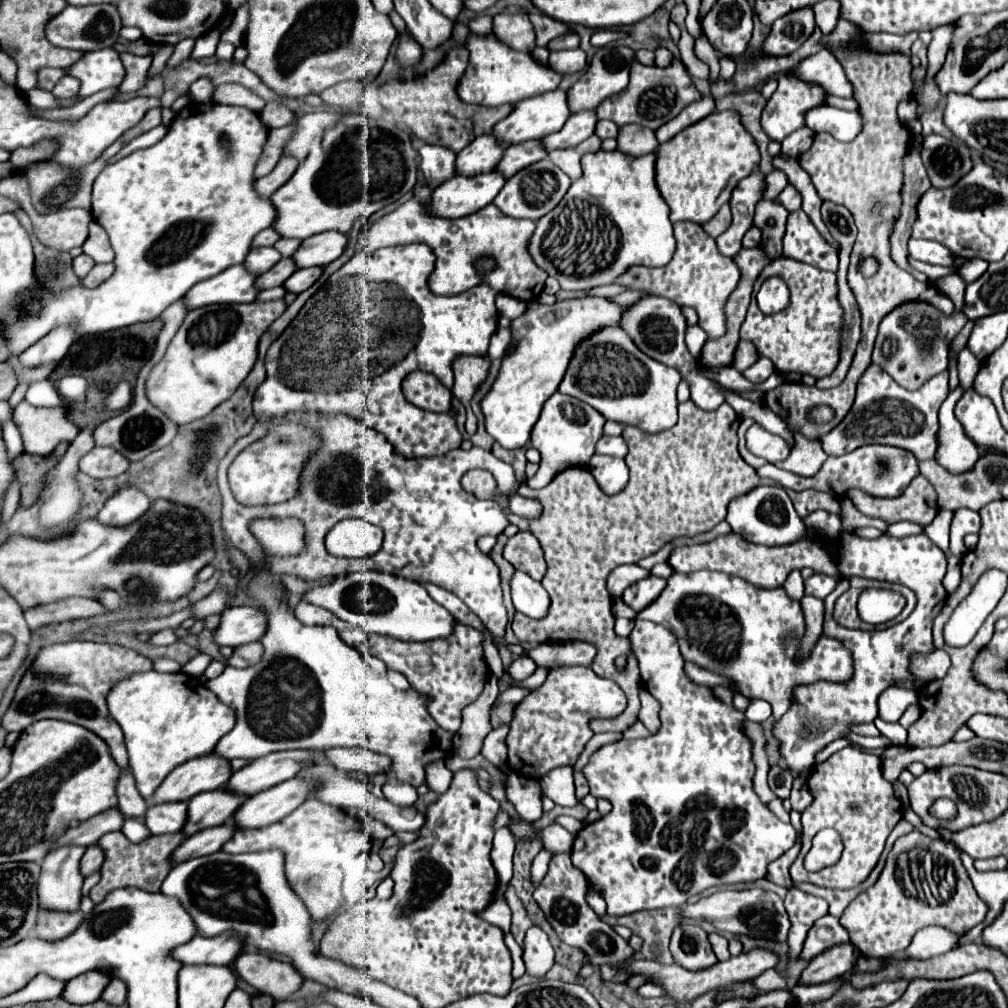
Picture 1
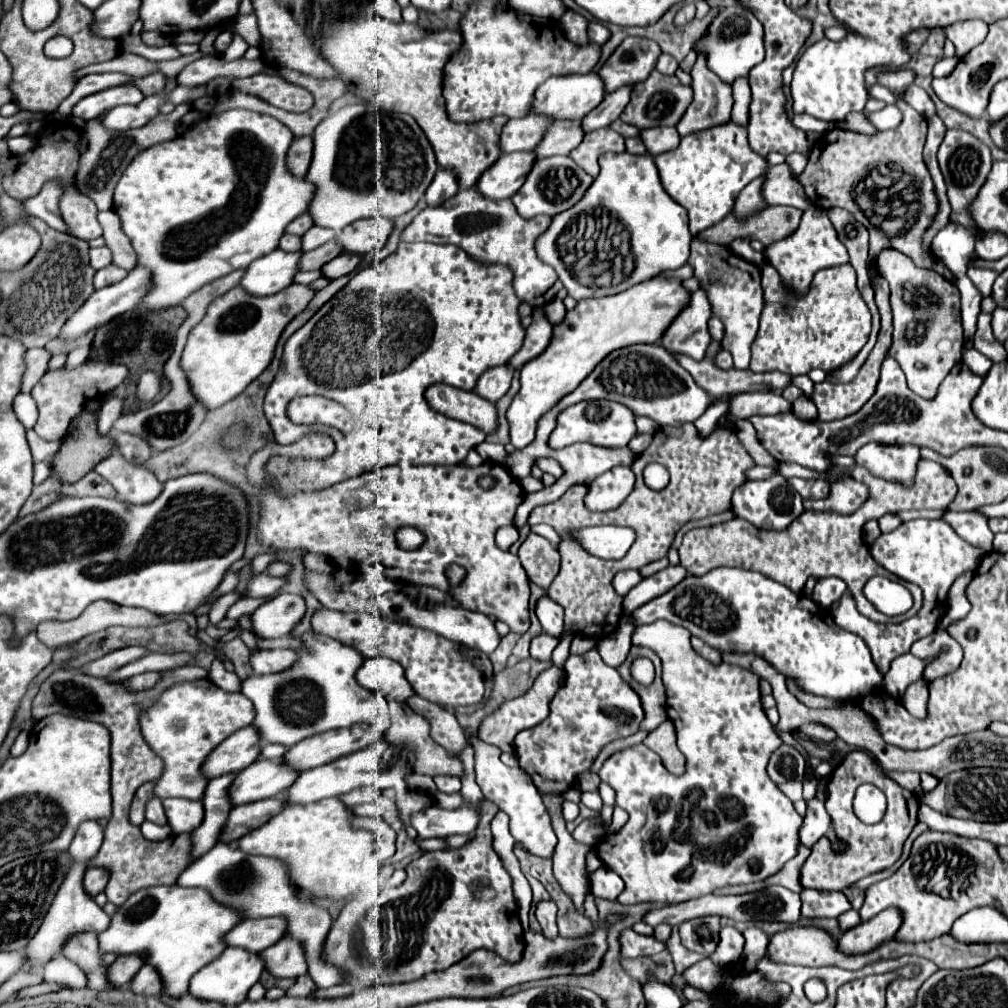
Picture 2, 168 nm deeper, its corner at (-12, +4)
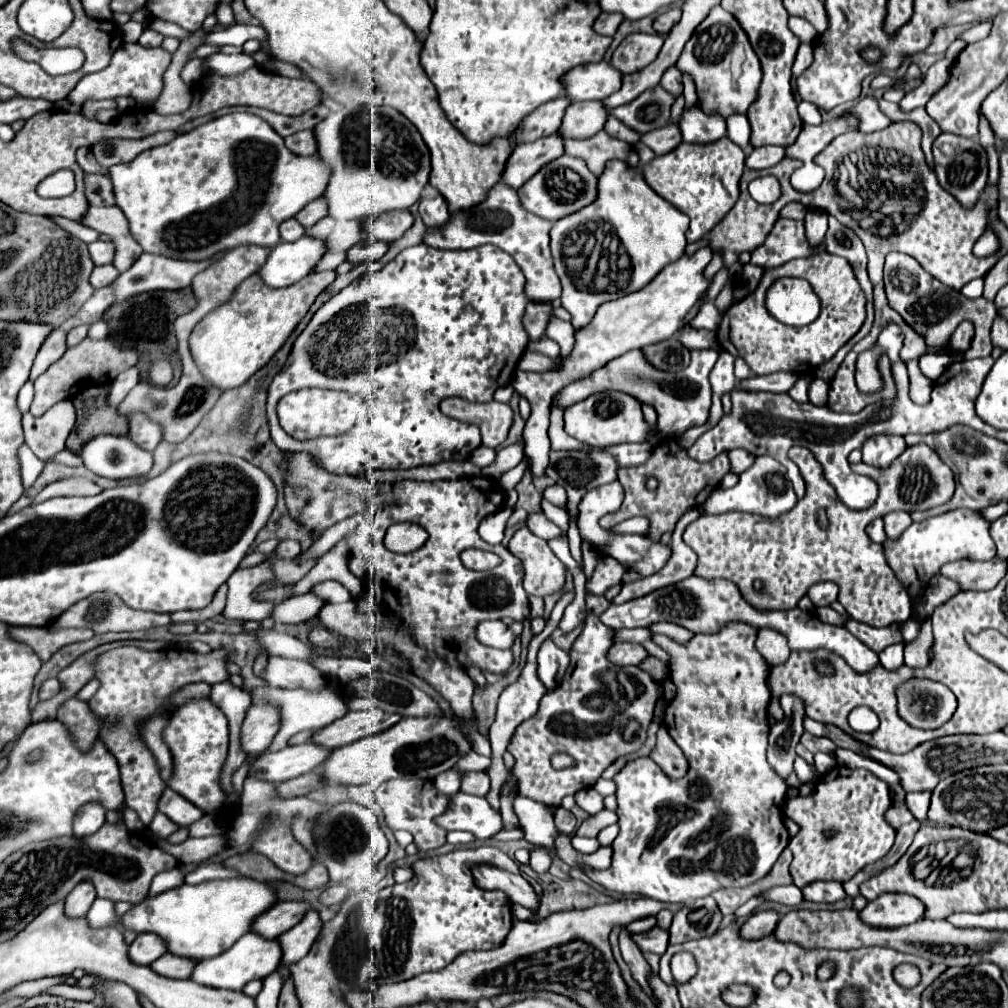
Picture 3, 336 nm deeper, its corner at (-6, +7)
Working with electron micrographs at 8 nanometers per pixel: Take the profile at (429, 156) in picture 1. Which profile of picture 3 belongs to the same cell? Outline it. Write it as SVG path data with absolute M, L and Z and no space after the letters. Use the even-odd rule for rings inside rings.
M439 194L435 198L419 200L419 214L427 228L437 228L445 224L445 220L449 218L449 208L447 208L445 198Z

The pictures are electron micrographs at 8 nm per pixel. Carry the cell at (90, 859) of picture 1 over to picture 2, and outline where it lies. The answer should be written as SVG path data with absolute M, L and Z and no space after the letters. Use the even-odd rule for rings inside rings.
M89 867L85 871L85 877L83 877L83 887L85 887L85 893L89 897L97 897L105 885L109 881L109 873L105 869L99 869L99 867Z

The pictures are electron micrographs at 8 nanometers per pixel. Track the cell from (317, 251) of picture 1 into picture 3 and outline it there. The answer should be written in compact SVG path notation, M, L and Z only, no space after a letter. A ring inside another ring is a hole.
M383 212L377 218L365 218L363 220L363 228L367 230L367 234L375 240L381 242L393 242L399 236L403 236L403 232L413 224L413 216L409 212Z

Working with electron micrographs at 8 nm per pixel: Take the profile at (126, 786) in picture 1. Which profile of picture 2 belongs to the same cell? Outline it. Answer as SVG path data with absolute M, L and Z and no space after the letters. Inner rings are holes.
M151 799L149 803L147 803L147 813L145 813L145 817L147 817L147 821L151 821L151 823L157 823L157 825L167 825L167 817L165 817L165 813L163 813L163 805L161 805L161 799Z

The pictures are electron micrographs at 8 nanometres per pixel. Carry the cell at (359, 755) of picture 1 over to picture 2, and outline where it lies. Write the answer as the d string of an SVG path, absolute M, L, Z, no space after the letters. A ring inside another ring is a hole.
M392 701L389 703L389 710L392 724L389 727L389 735L385 735L385 741L393 743L393 745L403 745L403 753L411 753L409 763L413 765L413 771L417 773L425 773L425 775L453 775L453 777L463 777L463 763L459 759L451 759L447 755L447 751L437 745L431 737L429 737L429 723L417 715L415 711L411 711L409 706L405 703Z

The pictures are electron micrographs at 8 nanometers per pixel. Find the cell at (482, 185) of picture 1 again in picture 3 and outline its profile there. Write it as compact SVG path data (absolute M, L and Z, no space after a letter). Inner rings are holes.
M559 134L539 138L533 144L517 144L505 162L501 182L513 190L521 188L541 166L563 154L563 138Z

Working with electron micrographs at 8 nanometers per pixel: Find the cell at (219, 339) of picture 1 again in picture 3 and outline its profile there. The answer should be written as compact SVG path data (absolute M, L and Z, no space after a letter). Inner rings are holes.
M335 270L309 274L297 284L281 290L265 286L257 274L243 280L233 296L209 312L189 336L193 362L203 378L219 390L229 390L245 384L285 344L293 328L307 314L309 306L335 280L335 276Z

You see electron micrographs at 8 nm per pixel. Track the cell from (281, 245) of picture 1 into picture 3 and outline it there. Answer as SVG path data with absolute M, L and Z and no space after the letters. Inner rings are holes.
M327 216L327 218L323 218L321 222L317 222L315 226L311 226L305 234L307 234L307 236L311 236L311 238L327 238L327 236L331 234L333 226L335 226L335 220Z

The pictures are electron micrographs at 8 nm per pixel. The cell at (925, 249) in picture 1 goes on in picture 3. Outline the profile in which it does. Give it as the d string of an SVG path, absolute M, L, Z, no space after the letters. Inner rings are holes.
M977 278L967 282L963 288L961 288L961 294L965 298L979 298L983 294L984 280L983 278Z

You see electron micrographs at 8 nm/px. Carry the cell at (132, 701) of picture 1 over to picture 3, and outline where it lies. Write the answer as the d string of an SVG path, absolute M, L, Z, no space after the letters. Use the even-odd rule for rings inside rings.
M197 698L197 700L189 700L181 706L177 706L169 718L169 724L163 728L163 740L171 750L173 756L173 774L167 782L167 786L171 790L175 790L177 794L181 794L183 798L187 798L189 802L193 802L197 808L201 808L205 814L215 814L223 808L225 802L225 794L219 786L219 772L221 766L227 758L227 748L229 748L229 722L227 716L211 702L211 698Z

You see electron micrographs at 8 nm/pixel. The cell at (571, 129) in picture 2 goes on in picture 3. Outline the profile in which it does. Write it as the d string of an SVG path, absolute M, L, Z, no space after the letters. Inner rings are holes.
M577 102L565 110L559 134L563 138L583 140L597 134L607 120L607 110L601 102Z

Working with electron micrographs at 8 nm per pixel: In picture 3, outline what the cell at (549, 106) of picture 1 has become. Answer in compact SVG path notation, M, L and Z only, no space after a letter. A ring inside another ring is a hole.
M609 62L585 64L561 76L561 84L569 102L605 100L609 94L621 88L621 72L609 66Z

